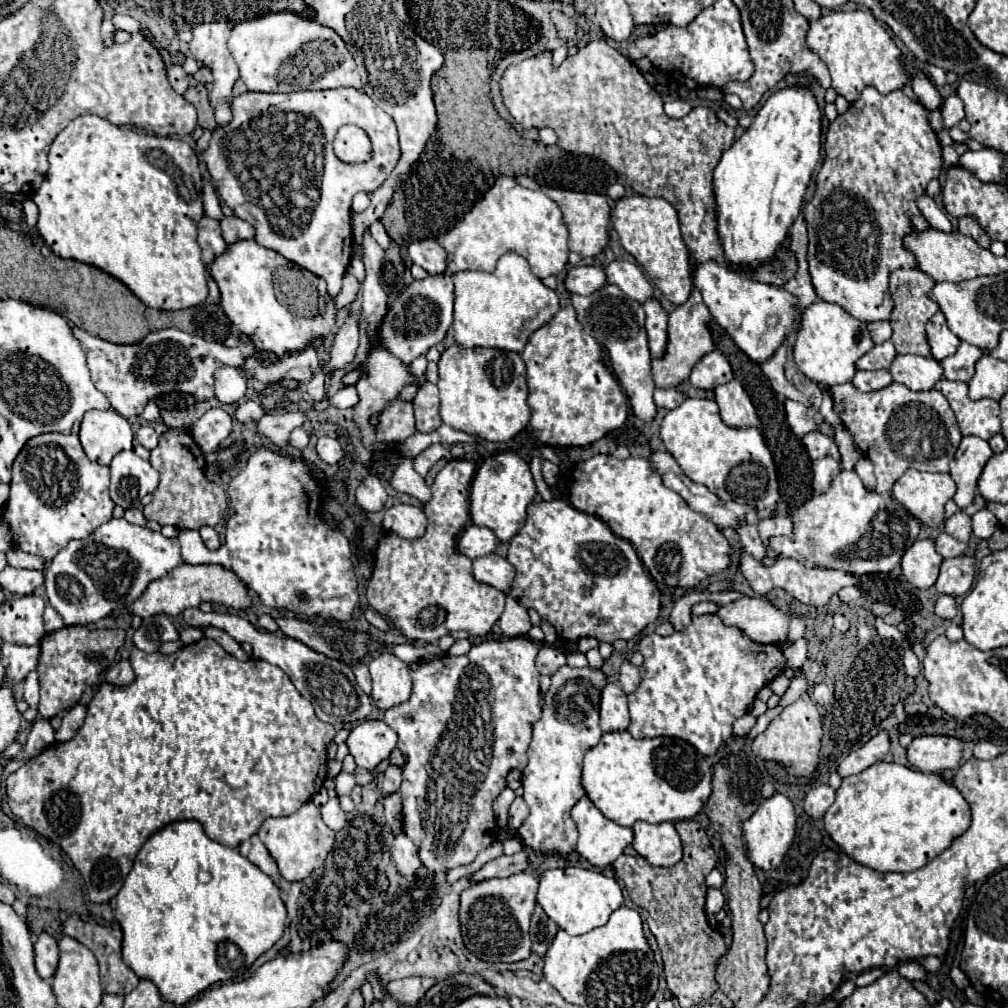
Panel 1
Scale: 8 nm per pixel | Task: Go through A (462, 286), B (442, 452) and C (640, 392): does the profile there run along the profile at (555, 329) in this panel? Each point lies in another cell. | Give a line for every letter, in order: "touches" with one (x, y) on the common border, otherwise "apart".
A: touches (540, 328)
B: apart
C: touches (582, 325)

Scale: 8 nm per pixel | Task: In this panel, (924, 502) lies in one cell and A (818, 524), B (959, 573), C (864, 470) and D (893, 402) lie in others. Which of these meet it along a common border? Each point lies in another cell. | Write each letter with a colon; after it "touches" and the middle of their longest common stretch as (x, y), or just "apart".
A: touches (907, 510)
B: apart
C: apart
D: touches (918, 470)

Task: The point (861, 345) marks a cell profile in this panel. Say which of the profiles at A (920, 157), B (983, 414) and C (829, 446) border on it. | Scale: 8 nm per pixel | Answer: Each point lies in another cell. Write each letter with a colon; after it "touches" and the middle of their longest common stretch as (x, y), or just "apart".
A: touches (844, 310)
B: apart
C: apart

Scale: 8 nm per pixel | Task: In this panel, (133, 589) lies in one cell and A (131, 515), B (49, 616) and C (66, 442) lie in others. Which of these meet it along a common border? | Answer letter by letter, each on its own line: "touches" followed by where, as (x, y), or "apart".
A: touches (138, 524)
B: touches (57, 612)
C: touches (79, 538)

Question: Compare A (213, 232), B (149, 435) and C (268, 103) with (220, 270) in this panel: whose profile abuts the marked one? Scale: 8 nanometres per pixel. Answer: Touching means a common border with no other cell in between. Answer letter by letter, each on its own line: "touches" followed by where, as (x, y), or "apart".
A: touches (218, 255)
B: apart
C: touches (297, 264)

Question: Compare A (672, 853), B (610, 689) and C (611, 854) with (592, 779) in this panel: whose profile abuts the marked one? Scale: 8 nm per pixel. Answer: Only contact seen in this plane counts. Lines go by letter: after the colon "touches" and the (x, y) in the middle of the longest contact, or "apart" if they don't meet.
A: touches (651, 822)
B: touches (615, 730)
C: touches (604, 814)

